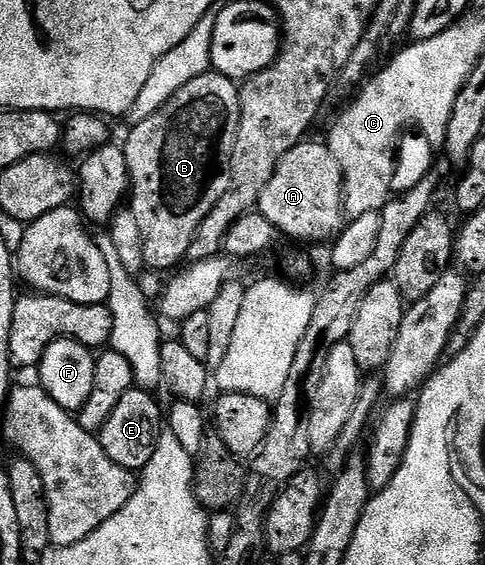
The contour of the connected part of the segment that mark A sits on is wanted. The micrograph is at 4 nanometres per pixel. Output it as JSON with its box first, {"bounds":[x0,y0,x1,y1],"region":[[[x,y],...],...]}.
{"bounds":[256,140,348,242],"region":[[[303,140],[285,154],[264,192],[260,192],[260,200],[256,207],[257,213],[262,214],[272,223],[279,235],[290,238],[300,238],[304,242],[322,242],[333,239],[342,233],[348,222],[346,204],[344,201],[344,183],[342,180],[342,169],[338,161],[332,156],[329,145],[318,142]]]}

